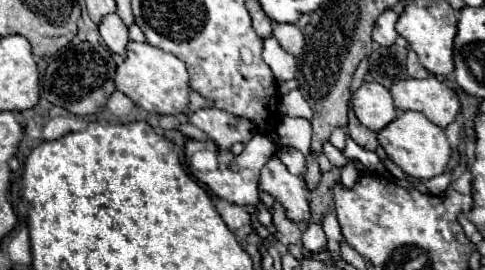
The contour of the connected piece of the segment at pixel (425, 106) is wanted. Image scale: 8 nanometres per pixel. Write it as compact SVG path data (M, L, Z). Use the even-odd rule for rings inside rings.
M434 75L426 79L406 79L392 85L394 105L402 111L420 111L434 125L448 127L460 113L460 101L452 87Z

